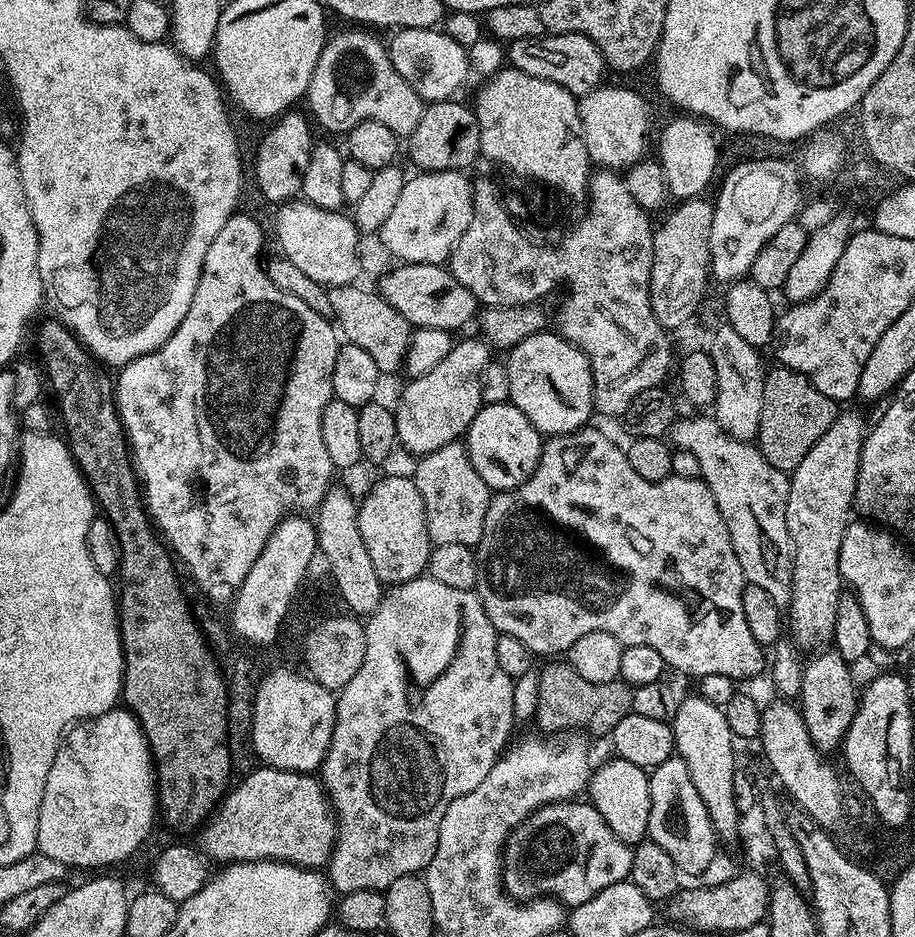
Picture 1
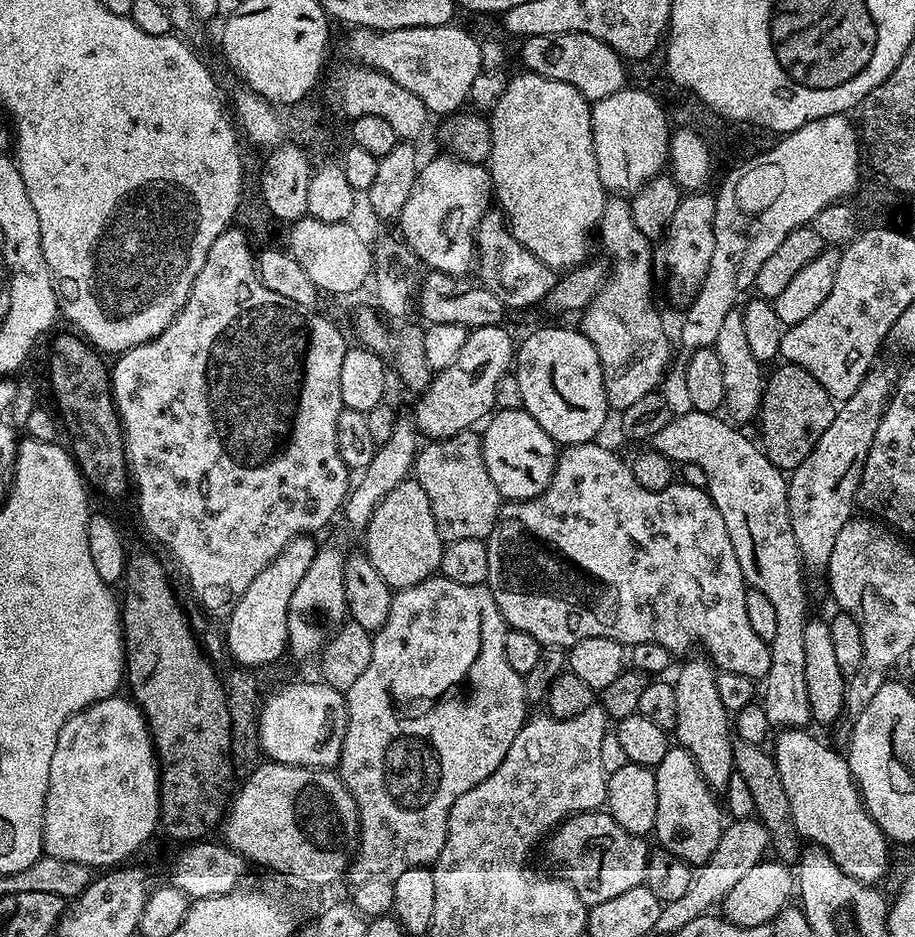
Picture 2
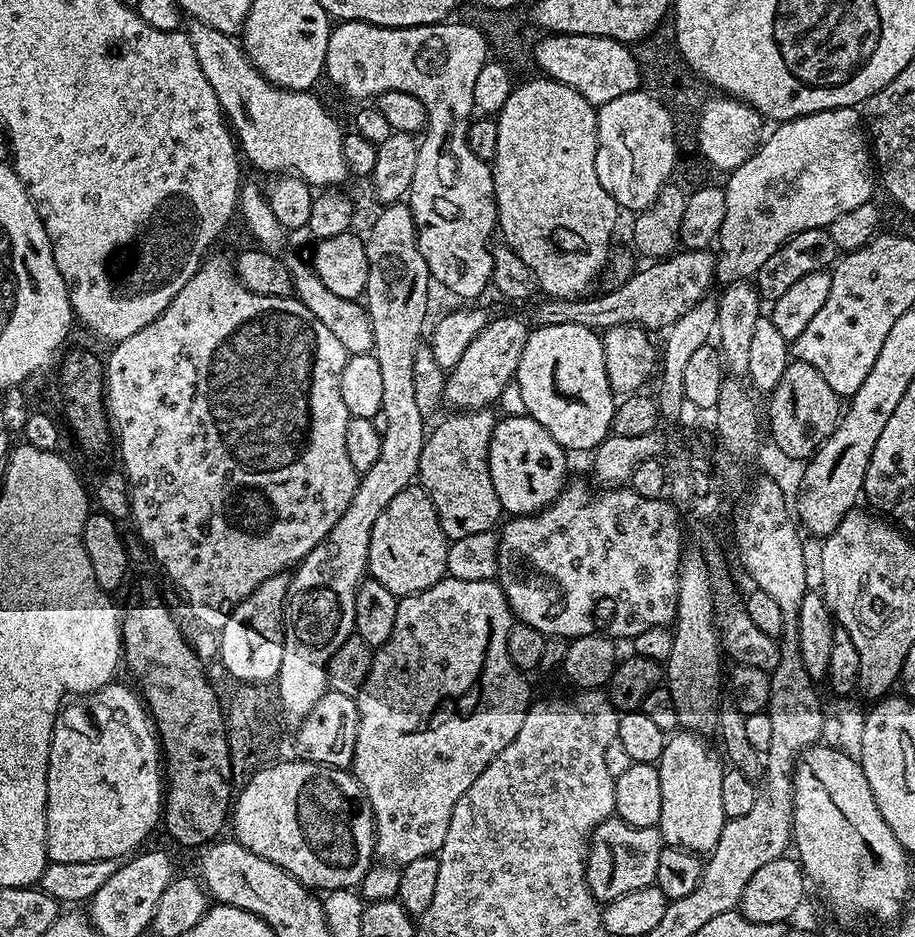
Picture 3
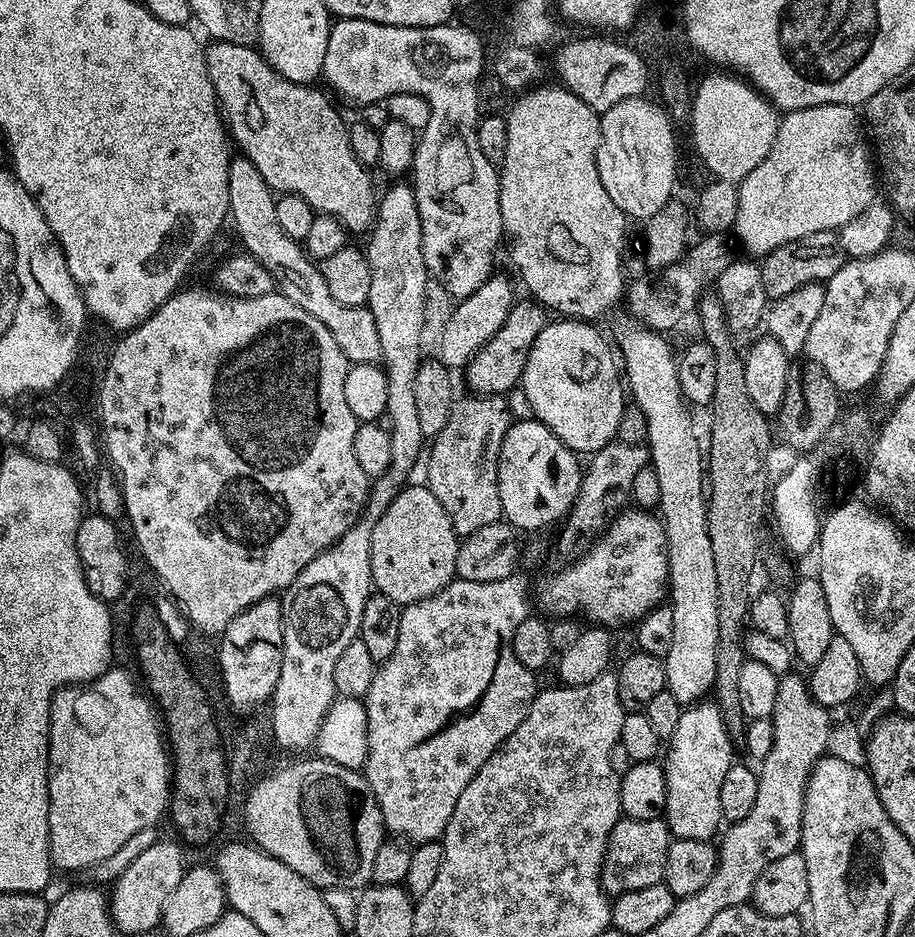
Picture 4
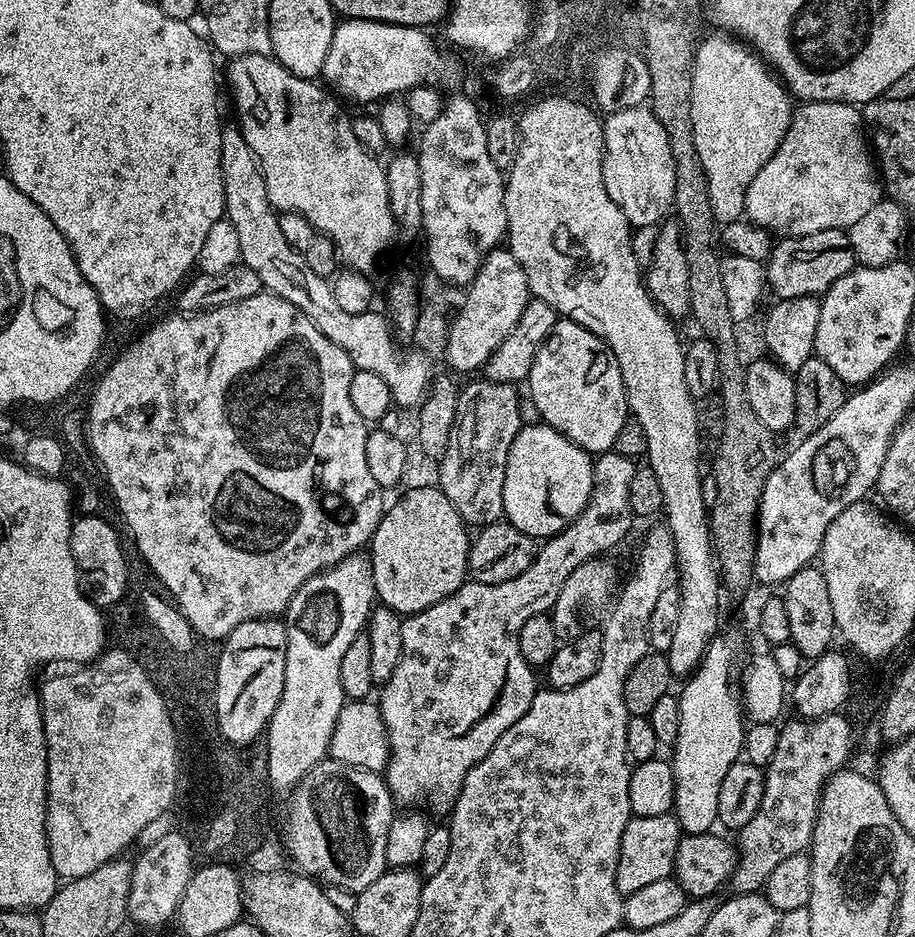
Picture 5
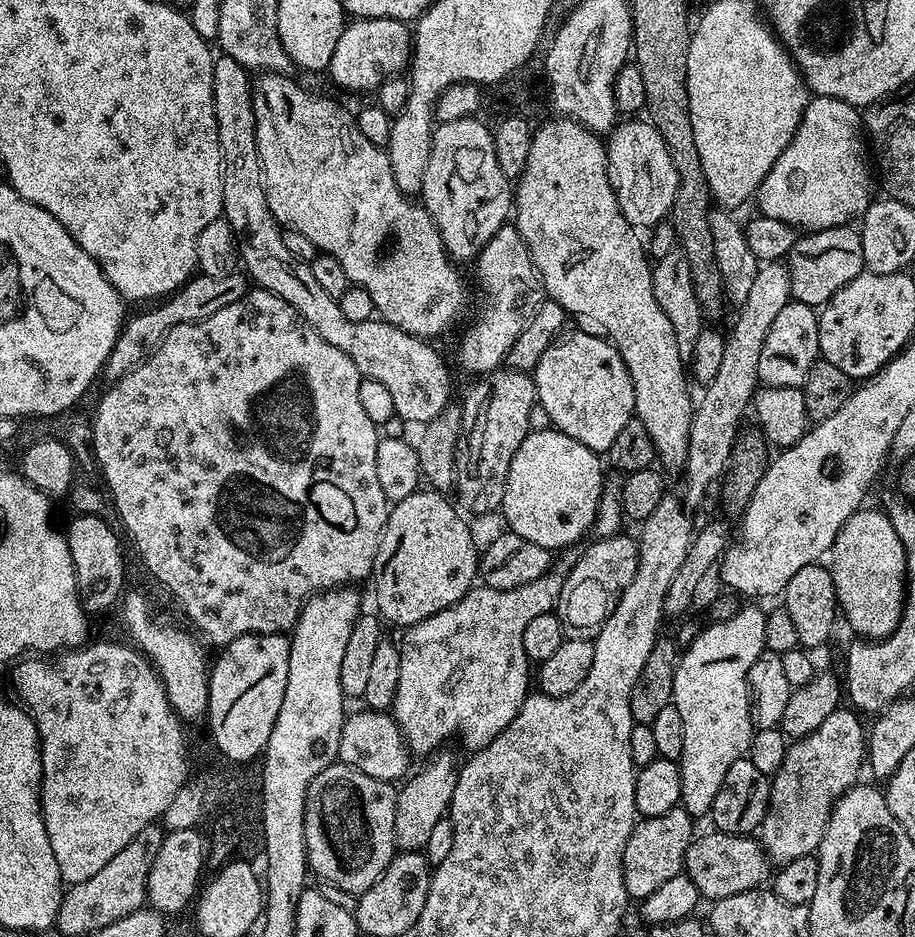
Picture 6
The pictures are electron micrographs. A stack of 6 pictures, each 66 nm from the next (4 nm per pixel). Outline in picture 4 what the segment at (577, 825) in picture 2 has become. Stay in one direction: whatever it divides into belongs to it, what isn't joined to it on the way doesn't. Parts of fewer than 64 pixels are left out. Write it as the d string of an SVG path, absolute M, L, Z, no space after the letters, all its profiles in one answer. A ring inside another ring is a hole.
M621 818L608 839L604 855L604 868L600 872L600 884L609 897L615 898L630 890L642 890L645 886L661 883L666 870L666 850L674 839L668 821L630 820Z

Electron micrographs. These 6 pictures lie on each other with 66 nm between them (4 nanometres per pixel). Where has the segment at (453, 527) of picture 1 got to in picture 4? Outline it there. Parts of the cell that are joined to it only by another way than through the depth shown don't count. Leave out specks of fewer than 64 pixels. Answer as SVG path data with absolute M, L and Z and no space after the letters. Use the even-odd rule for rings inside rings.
M467 395L461 400L459 397L453 403L446 426L431 441L432 449L430 444L426 452L426 460L428 456L426 486L434 494L434 498L442 502L442 508L446 510L446 514L450 514L450 522L457 536L461 538L474 534L474 530L482 530L482 526L490 526L495 520L501 519L502 502L498 498L498 458L508 427L514 423L504 396Z

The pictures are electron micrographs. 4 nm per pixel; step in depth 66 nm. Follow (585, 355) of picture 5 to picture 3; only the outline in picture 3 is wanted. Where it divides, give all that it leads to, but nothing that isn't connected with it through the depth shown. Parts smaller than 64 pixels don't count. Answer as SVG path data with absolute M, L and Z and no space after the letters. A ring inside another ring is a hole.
M574 324L533 327L514 382L522 390L528 415L569 453L591 453L611 433L618 400L606 374L604 341L599 331Z

